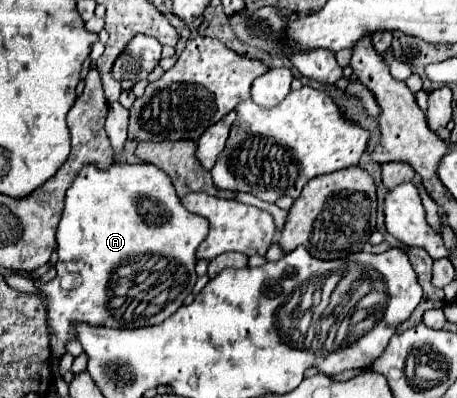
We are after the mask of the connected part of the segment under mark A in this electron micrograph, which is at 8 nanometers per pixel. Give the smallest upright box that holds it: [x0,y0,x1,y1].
[41,162,209,358]

